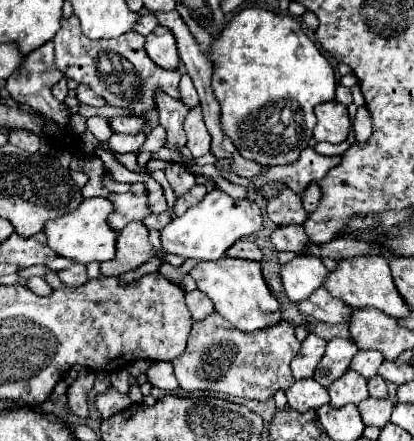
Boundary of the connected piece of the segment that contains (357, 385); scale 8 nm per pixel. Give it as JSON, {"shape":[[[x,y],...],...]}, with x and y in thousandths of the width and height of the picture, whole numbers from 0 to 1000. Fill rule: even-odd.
{"shape":[[[838,841],[829,855],[819,855],[800,878],[790,878],[795,887],[795,918],[819,927],[838,914],[853,914],[853,918],[867,918],[877,905],[891,900],[886,891],[886,864],[877,850],[857,846],[857,841]]]}

